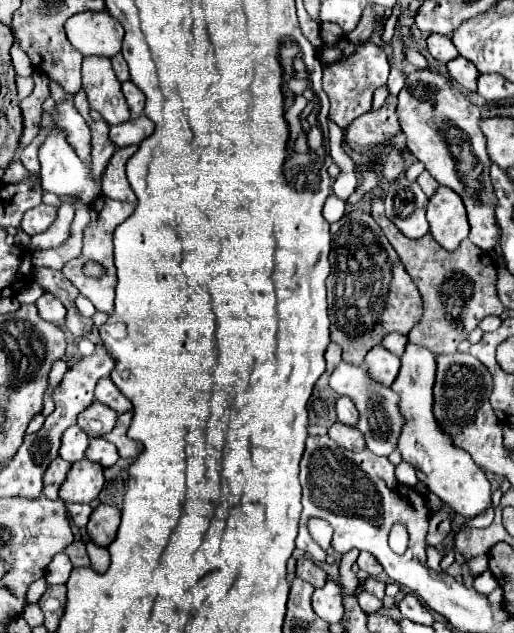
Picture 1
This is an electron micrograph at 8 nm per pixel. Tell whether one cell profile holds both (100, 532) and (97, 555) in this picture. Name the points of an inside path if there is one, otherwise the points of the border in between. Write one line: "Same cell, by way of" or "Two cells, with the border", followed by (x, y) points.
Two cells, with the border (88, 539), (90, 541), (93, 541), (95, 544), (98, 544), (99, 546), (108, 547)

